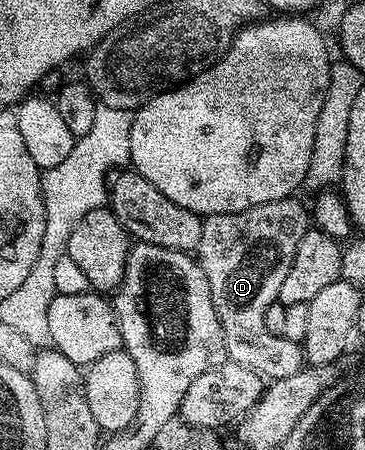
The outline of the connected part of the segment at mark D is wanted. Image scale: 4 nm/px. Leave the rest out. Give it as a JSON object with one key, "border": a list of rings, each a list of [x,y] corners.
{"border":[[[294,196],[276,202],[264,202],[264,206],[252,206],[248,210],[240,210],[232,214],[207,216],[202,221],[196,259],[208,278],[210,297],[220,318],[220,326],[224,330],[227,357],[267,381],[288,378],[304,366],[301,344],[292,342],[287,336],[268,334],[264,326],[264,310],[268,310],[268,306],[277,301],[280,285],[288,275],[288,266],[292,266],[296,246],[300,246],[300,238],[304,238],[310,227],[312,227],[312,216],[307,205],[305,208]]]}

